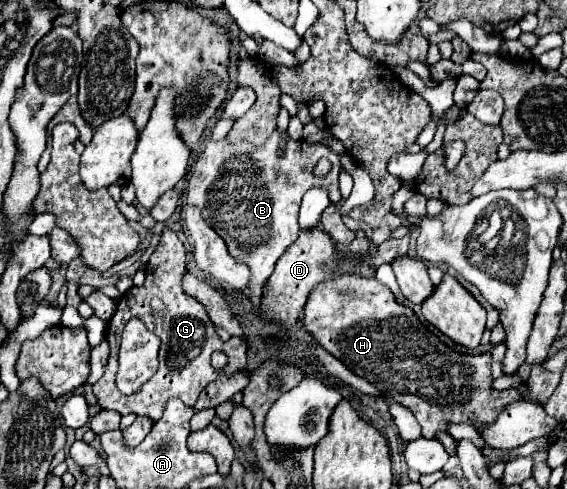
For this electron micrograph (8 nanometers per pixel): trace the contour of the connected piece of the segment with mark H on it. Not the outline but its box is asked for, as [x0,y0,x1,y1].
[303,275,519,439]

